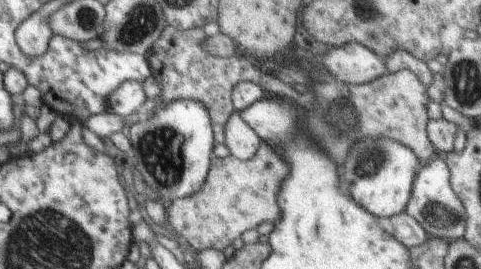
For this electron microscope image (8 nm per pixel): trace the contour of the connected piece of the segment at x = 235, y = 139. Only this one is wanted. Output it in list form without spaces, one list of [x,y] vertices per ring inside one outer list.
[[[234,111],[225,124],[225,139],[223,144],[231,155],[239,160],[250,159],[260,145],[260,138],[243,122],[238,111]]]

